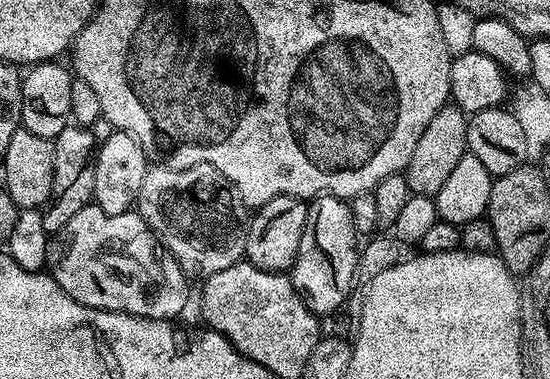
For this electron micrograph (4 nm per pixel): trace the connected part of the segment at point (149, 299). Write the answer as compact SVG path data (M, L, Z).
M94 203L85 206L61 231L57 231L47 243L46 272L77 303L90 309L104 309L114 313L128 313L134 317L145 317L150 321L171 321L187 305L189 278L183 268L173 259L168 249L160 248L159 239L137 211L121 215L105 215Z

